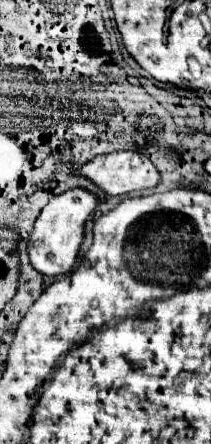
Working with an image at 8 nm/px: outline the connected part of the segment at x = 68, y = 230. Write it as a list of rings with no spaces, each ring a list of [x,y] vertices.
[[[71,189],[59,197],[53,197],[45,205],[45,209],[39,213],[39,217],[33,225],[33,231],[29,235],[29,245],[27,245],[29,261],[35,271],[45,273],[45,275],[65,275],[71,271],[71,267],[77,259],[77,251],[83,243],[85,221],[95,211],[97,203],[99,201],[93,193],[89,193],[85,189]]]

